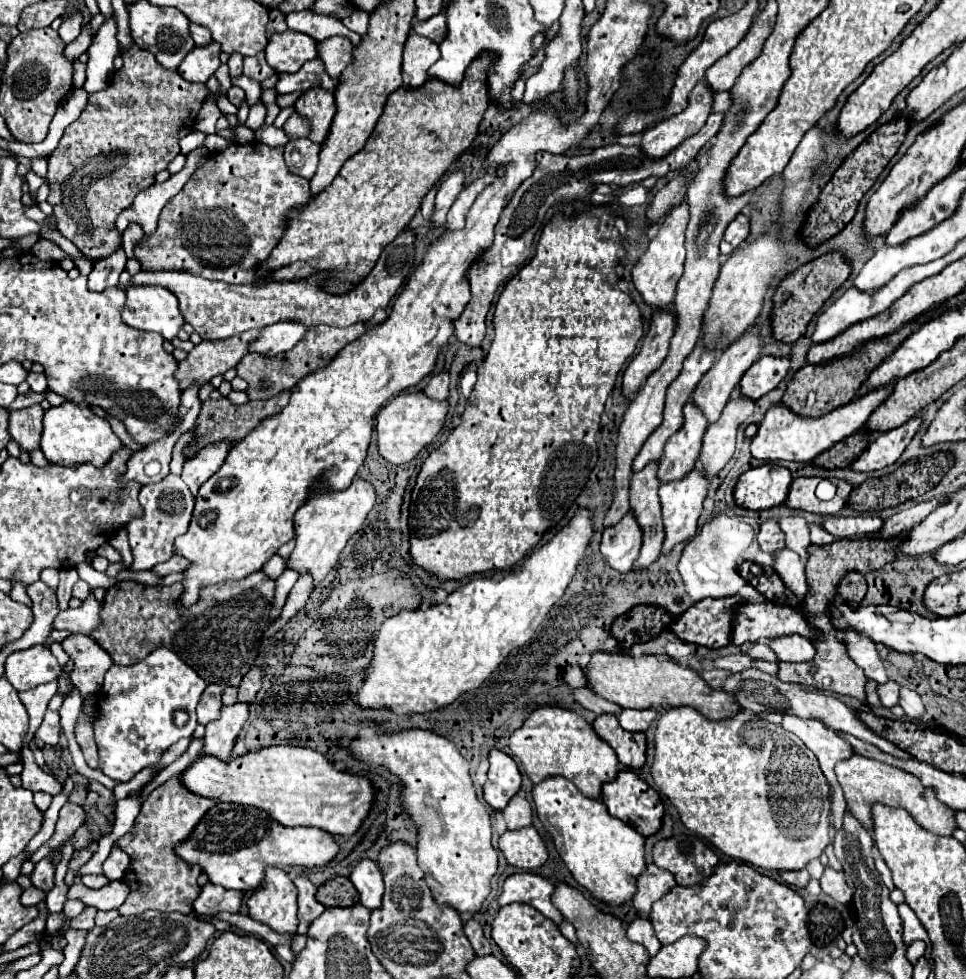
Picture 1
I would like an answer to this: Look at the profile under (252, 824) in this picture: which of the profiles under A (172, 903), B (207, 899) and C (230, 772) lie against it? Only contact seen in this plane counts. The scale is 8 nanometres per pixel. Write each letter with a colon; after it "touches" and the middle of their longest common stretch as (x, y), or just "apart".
A: touches (187, 837)
B: touches (225, 888)
C: touches (275, 819)

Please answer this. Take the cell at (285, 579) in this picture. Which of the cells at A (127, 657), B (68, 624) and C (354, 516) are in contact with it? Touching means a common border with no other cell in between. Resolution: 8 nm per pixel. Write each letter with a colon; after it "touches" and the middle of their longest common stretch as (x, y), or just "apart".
A: touches (274, 601)
B: apart
C: touches (294, 569)

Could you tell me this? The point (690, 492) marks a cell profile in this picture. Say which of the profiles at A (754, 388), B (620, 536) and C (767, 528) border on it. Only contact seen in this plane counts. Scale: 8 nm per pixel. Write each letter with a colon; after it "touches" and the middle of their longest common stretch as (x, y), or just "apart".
A: apart
B: apart
C: apart

